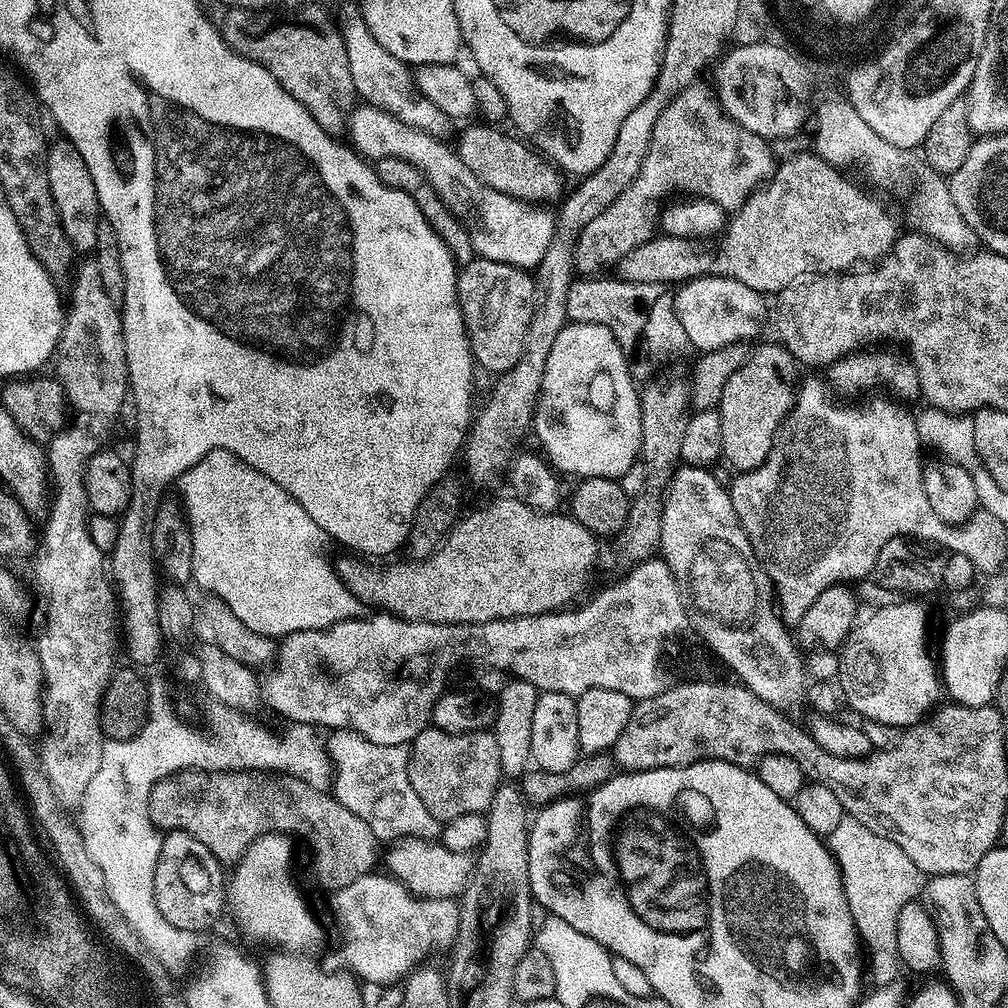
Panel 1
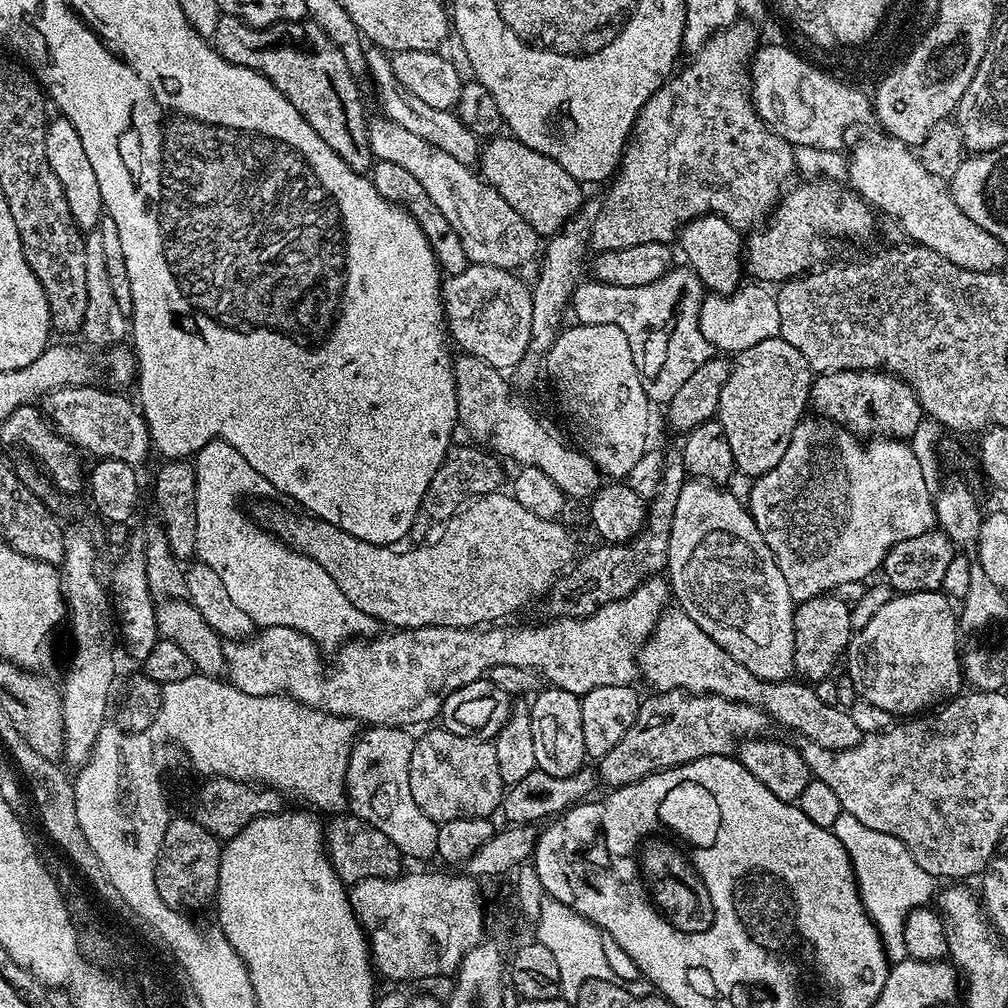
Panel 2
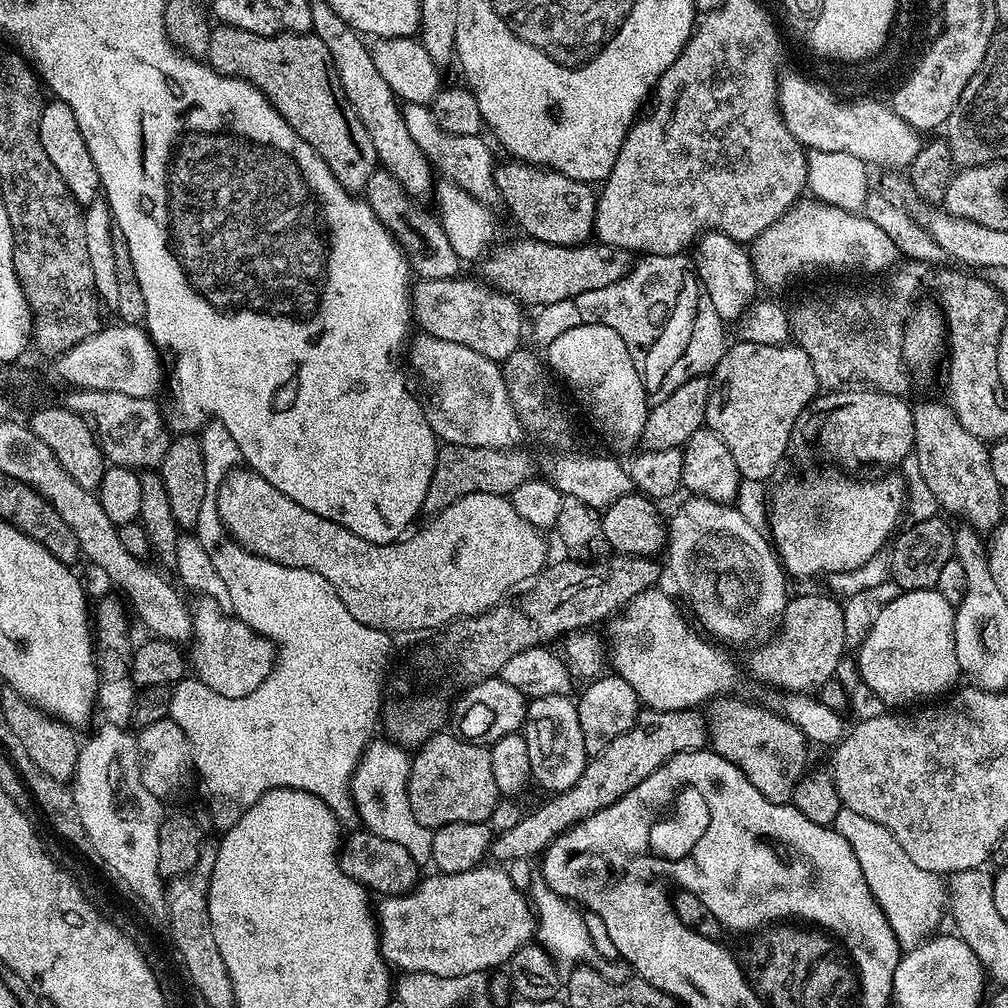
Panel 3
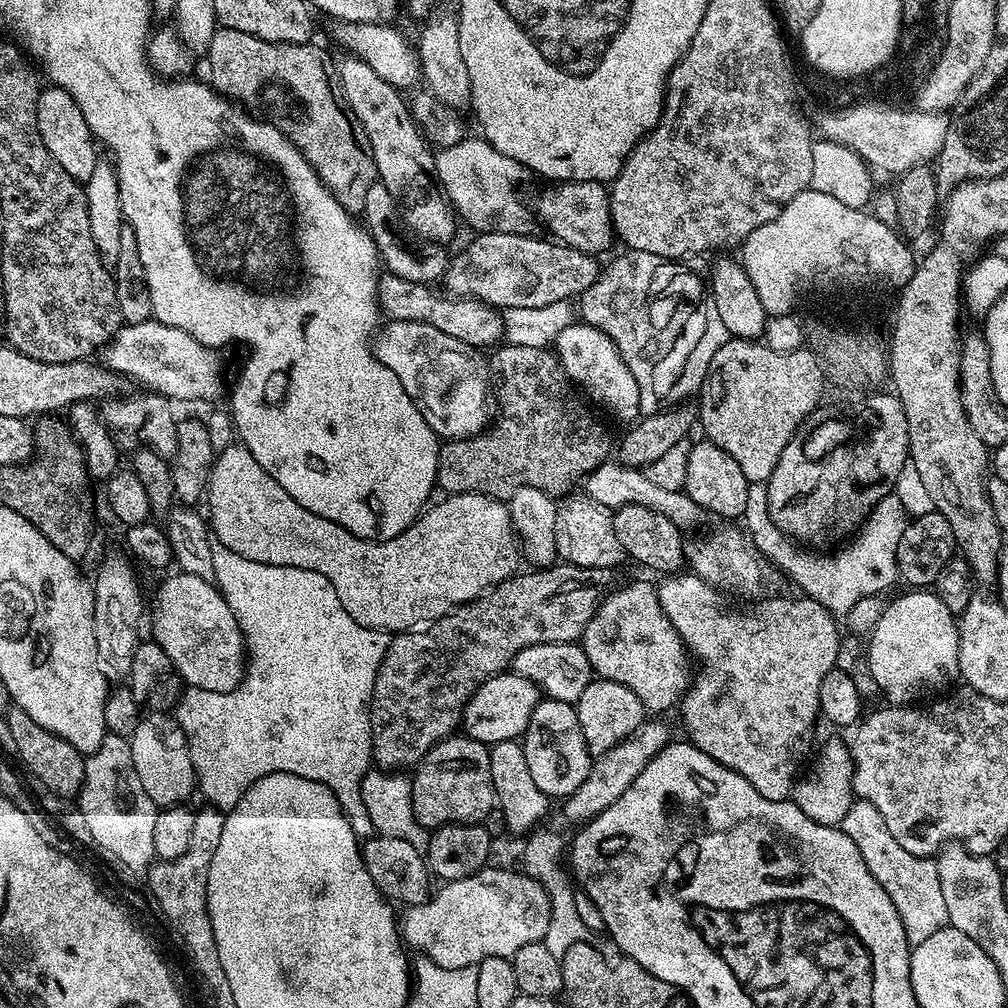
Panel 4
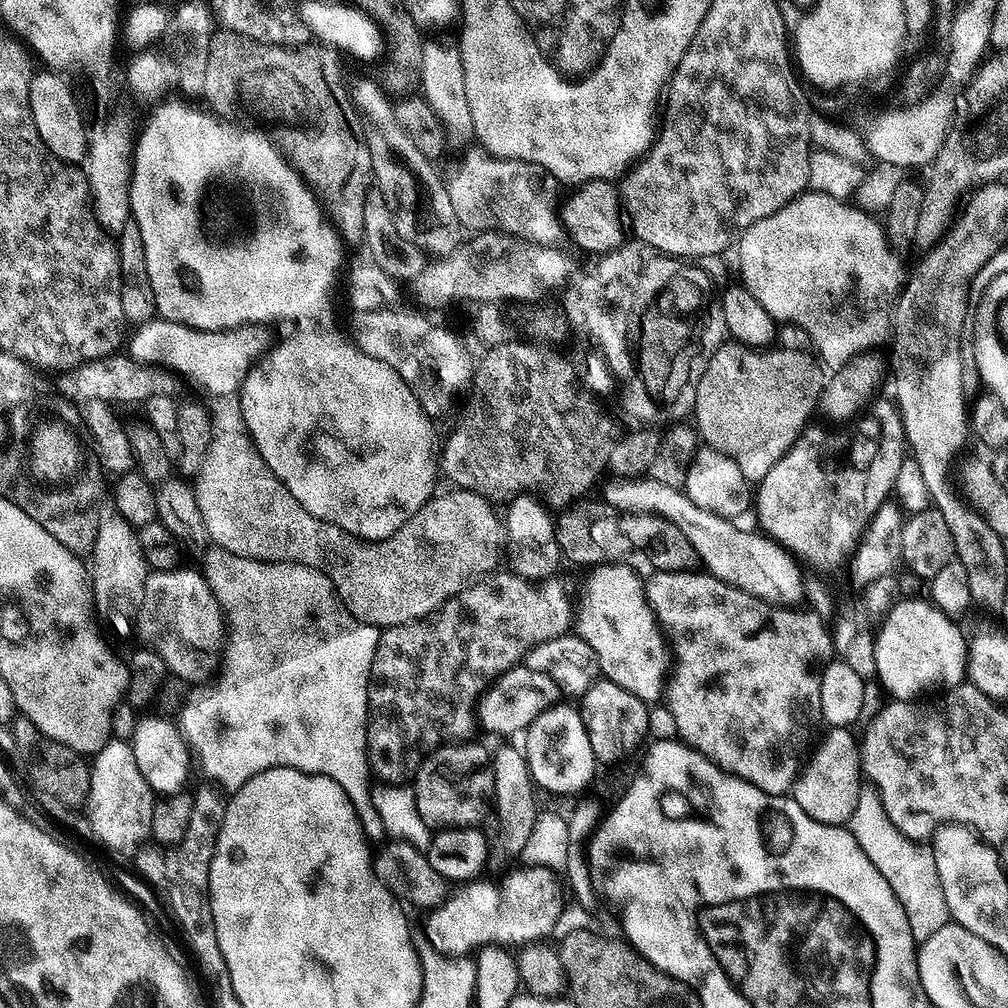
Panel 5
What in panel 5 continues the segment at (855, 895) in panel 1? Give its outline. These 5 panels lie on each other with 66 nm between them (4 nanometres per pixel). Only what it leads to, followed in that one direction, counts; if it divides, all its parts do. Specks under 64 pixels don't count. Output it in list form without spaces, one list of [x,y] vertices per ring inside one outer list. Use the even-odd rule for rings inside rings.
[[[864,786],[861,789],[858,804],[846,827],[854,834],[858,846],[862,846],[866,858],[878,866],[878,874],[890,882],[890,890],[894,890],[898,902],[902,902],[906,922],[910,922],[910,934],[917,942],[930,938],[930,934],[950,923],[946,894],[942,894],[942,882],[938,878],[938,866],[931,847],[927,843],[915,844],[901,825],[890,820],[890,814],[886,814],[882,798],[875,788]]]

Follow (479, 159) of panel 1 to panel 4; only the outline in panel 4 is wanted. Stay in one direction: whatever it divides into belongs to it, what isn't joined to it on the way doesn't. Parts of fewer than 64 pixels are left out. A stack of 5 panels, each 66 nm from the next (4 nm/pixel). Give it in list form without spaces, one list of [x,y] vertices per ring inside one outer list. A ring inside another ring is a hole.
[[[570,180],[555,185],[553,192],[540,196],[540,216],[551,235],[561,244],[580,252],[601,254],[614,244],[610,192],[599,180]]]

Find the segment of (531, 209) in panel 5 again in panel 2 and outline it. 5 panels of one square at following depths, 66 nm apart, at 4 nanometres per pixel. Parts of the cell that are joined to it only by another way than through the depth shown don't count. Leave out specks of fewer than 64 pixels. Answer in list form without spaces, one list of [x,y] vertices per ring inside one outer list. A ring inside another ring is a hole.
[[[372,46],[367,49],[366,76],[372,79],[372,84],[376,87],[380,108],[384,111],[381,113],[387,119],[402,126],[402,130],[410,130],[410,134],[418,134],[418,138],[430,142],[430,146],[438,146],[442,150],[446,150],[446,154],[450,154],[458,162],[469,166],[477,163],[482,147],[481,141],[460,121],[455,111],[435,109],[416,98],[414,94],[408,93],[398,82],[398,78],[394,76],[389,53],[385,52],[383,48]]]

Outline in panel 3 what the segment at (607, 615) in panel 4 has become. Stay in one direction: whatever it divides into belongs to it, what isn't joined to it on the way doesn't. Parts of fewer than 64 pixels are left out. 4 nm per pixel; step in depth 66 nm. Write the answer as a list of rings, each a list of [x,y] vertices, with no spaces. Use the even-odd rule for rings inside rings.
[[[657,586],[642,590],[630,605],[632,620],[617,626],[612,652],[610,648],[615,675],[630,682],[630,690],[634,690],[645,709],[696,710],[703,700],[739,693],[736,691],[743,686],[744,676],[735,660],[728,653],[719,652],[707,635],[699,636],[662,589]]]

